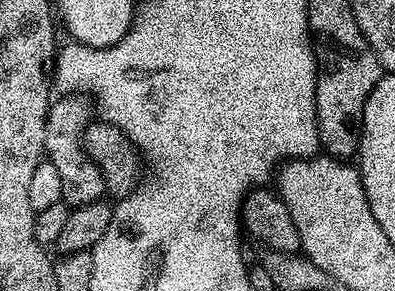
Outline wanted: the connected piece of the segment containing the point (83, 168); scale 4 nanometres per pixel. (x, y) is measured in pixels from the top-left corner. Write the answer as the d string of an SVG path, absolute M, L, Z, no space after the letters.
M78 93L68 94L66 99L67 107L59 107L56 111L54 108L53 118L49 123L49 138L43 149L46 162L53 164L61 177L62 202L72 208L98 202L106 194L106 187L99 166L83 149L83 134L93 117L92 102L88 96Z

